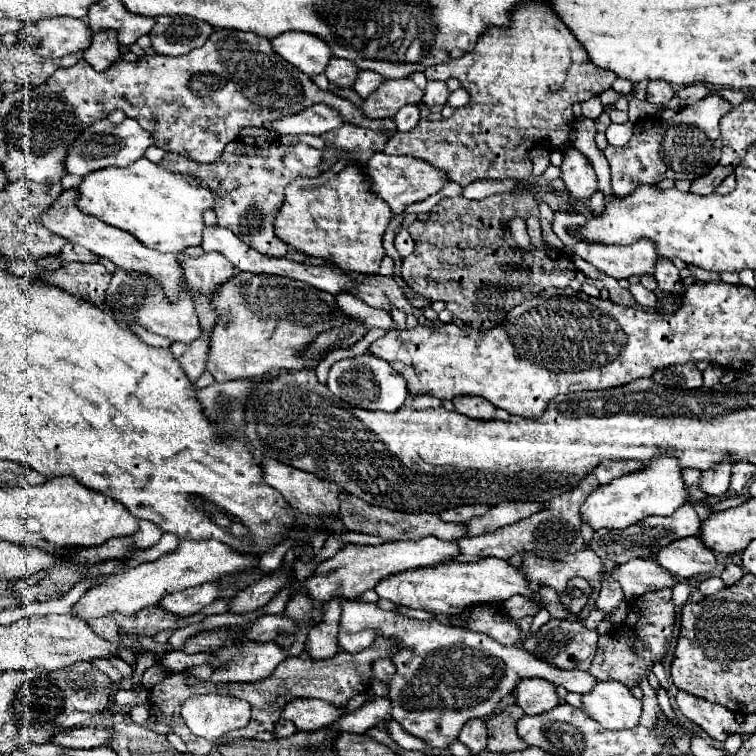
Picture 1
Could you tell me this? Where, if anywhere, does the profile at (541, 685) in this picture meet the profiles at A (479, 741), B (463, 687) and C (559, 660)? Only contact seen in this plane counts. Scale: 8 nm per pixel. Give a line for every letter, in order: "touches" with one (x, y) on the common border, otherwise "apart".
A: apart
B: touches (535, 677)
C: apart

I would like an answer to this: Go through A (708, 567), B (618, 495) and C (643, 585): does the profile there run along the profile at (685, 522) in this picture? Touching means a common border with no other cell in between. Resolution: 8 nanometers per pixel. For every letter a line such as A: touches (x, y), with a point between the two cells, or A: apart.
A: touches (672, 541)
B: touches (642, 519)
C: touches (634, 558)

